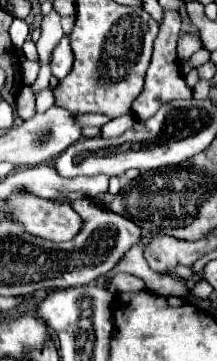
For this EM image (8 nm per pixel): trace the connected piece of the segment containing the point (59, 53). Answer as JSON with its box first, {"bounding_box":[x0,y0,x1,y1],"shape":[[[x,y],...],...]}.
{"bounding_box":[51,35,73,79],"shape":[[[67,35],[61,39],[61,43],[55,47],[53,51],[53,59],[51,59],[51,71],[57,79],[65,79],[69,75],[69,71],[73,69],[73,51],[69,45]]]}

